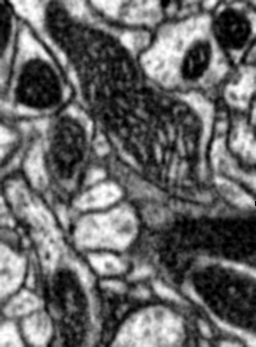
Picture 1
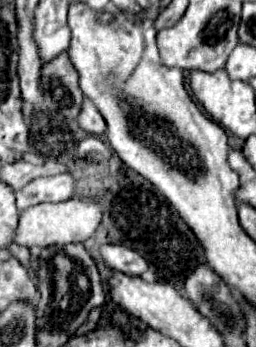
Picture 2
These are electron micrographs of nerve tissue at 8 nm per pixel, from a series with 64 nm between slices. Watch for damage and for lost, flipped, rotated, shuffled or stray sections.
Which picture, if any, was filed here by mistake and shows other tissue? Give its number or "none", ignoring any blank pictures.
none

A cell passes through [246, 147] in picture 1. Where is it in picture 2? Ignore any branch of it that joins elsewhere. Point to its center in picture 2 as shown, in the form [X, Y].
[231, 104]

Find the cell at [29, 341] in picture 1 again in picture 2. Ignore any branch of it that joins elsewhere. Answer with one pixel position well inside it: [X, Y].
[11, 284]

